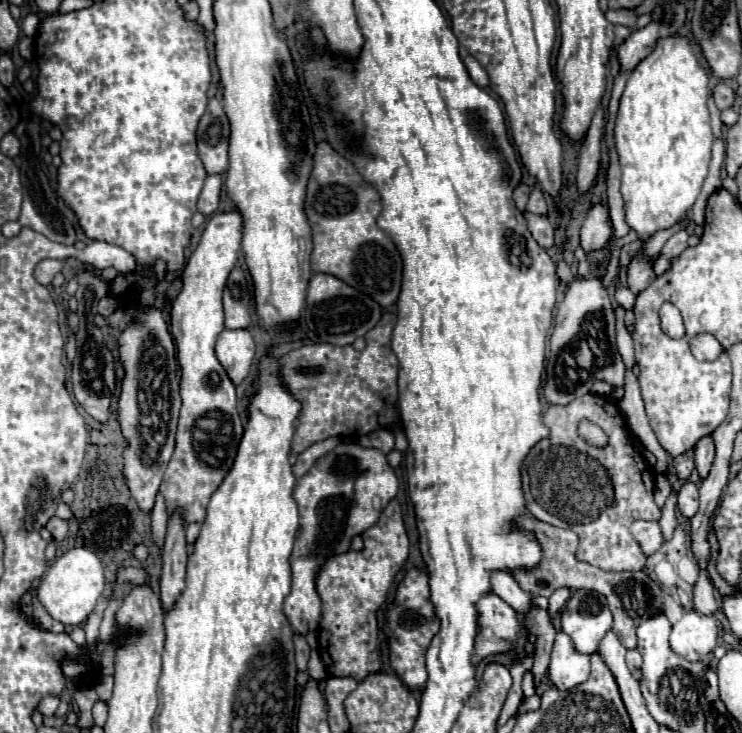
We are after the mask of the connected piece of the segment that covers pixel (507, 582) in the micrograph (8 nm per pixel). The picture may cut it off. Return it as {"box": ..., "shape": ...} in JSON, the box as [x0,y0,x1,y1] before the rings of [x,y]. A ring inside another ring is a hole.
{"box":[490,570,548,614],"shape":[[[504,570],[492,572],[490,582],[492,582],[492,592],[498,594],[498,596],[500,596],[506,604],[510,604],[516,612],[526,614],[532,604],[538,604],[538,606],[542,606],[542,608],[548,606],[548,598],[544,598],[544,596],[534,596],[534,594],[524,592],[524,590],[514,582],[514,578],[512,578],[508,572],[504,572]]]}

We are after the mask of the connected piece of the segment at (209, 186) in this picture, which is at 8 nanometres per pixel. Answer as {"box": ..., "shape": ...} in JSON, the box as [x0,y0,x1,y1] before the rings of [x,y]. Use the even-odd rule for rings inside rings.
{"box":[198,174,222,216],"shape":[[[218,174],[206,176],[202,194],[198,198],[198,212],[202,212],[204,216],[214,214],[220,202],[220,190],[222,190],[222,178]]]}

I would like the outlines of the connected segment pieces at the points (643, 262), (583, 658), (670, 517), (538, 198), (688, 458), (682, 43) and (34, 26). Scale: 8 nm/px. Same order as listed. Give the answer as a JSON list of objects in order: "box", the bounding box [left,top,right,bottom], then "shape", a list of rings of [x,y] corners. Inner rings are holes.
[{"box":[628,250,654,294],"shape":[[[642,250],[636,252],[628,264],[628,288],[634,294],[640,294],[642,290],[646,290],[650,286],[650,282],[654,280],[654,270],[650,264],[650,256],[646,256]]]},{"box":[548,632,590,690],"shape":[[[558,632],[548,666],[550,682],[558,690],[570,690],[572,686],[586,682],[588,676],[590,676],[590,656],[576,652],[572,640],[564,632]]]},{"box":[658,490,676,542],"shape":[[[672,490],[672,494],[668,496],[668,500],[666,500],[666,504],[664,504],[664,508],[662,508],[662,516],[660,516],[660,520],[658,520],[658,524],[660,524],[660,530],[662,530],[662,536],[664,536],[664,540],[668,542],[670,538],[672,538],[672,532],[674,532],[674,528],[676,528],[676,490]]]},{"box":[528,188,548,216],"shape":[[[534,188],[530,192],[530,200],[528,200],[528,212],[532,214],[540,214],[540,216],[548,216],[548,204],[544,200],[544,194],[540,192],[540,188]]]},{"box":[672,450,694,480],"shape":[[[688,450],[688,452],[680,454],[680,456],[676,456],[672,464],[674,464],[676,476],[678,476],[680,480],[688,480],[690,474],[692,474],[692,470],[694,470],[694,452]]]},{"box":[614,36,712,242],"shape":[[[670,36],[658,40],[656,50],[644,58],[632,72],[626,82],[626,88],[620,98],[620,108],[616,114],[614,142],[620,158],[620,194],[624,198],[626,224],[636,230],[642,242],[648,242],[654,232],[672,228],[692,210],[704,178],[708,176],[710,154],[712,154],[712,130],[708,114],[708,72],[700,66],[700,56],[694,52],[690,40],[682,36]]]},{"box":[22,14,38,38],"shape":[[[28,14],[24,20],[22,20],[22,30],[28,38],[36,38],[36,32],[38,32],[38,16],[34,14]]]}]

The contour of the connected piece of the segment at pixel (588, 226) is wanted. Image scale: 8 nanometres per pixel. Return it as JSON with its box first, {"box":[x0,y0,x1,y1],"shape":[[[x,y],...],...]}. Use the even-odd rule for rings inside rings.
{"box":[580,204,612,254],"shape":[[[602,204],[592,206],[580,230],[580,246],[584,248],[586,254],[600,250],[608,242],[610,234],[612,234],[612,224],[608,216],[608,208]]]}

